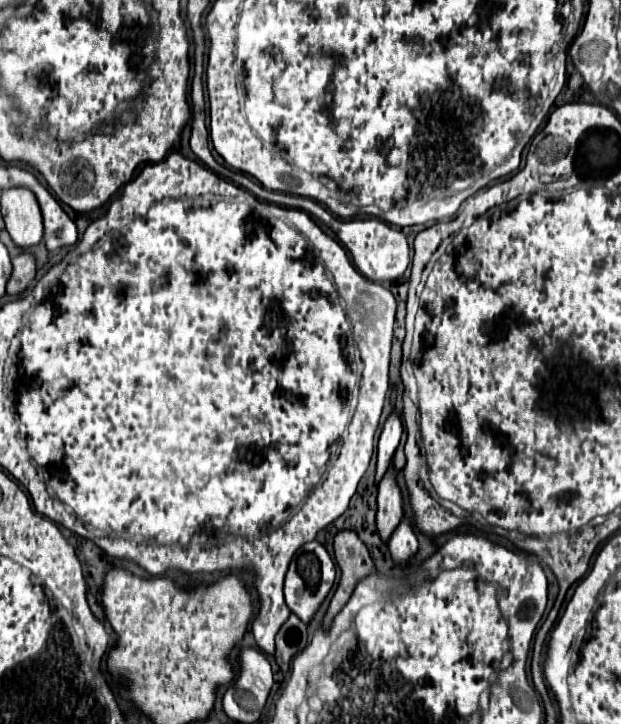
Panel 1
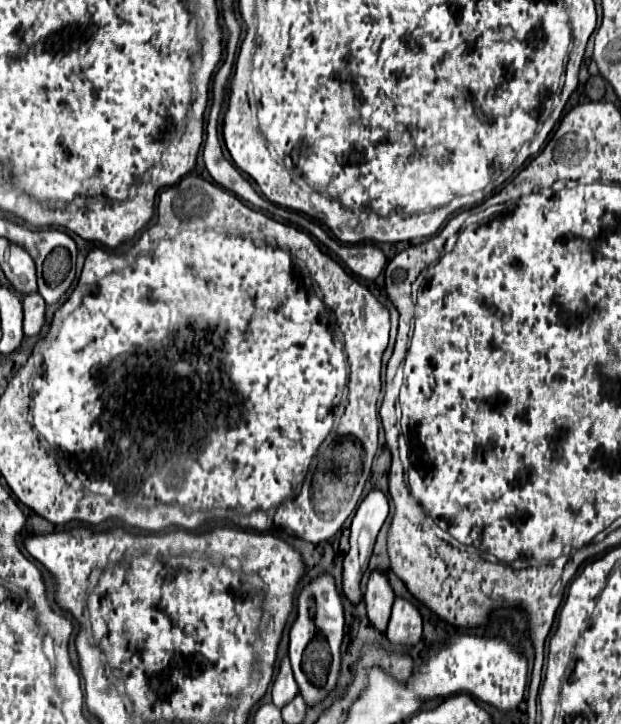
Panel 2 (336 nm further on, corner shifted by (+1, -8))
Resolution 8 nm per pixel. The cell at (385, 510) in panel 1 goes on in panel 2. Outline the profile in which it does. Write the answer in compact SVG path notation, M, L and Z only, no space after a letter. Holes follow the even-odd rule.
M381 571L371 573L371 579L369 579L367 591L365 591L365 605L367 605L369 623L379 633L387 631L387 623L389 623L393 599L395 599L395 595L391 591L391 585L389 585L387 577Z

